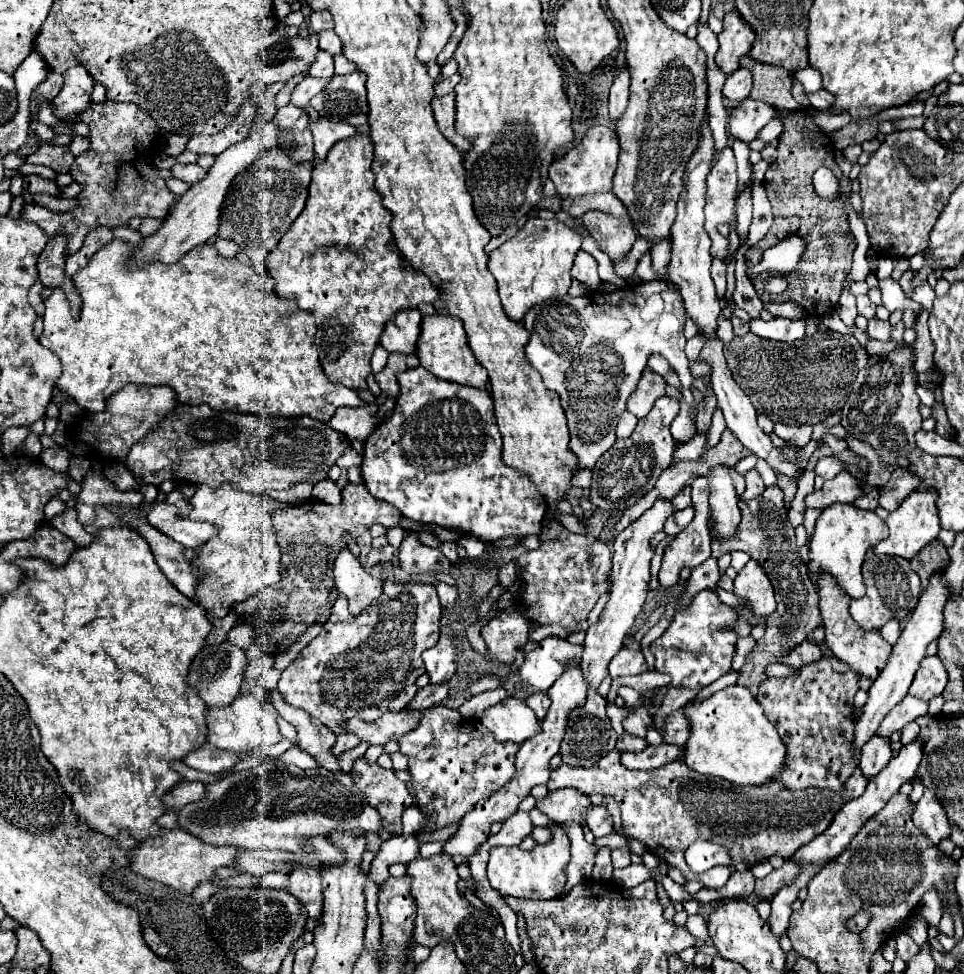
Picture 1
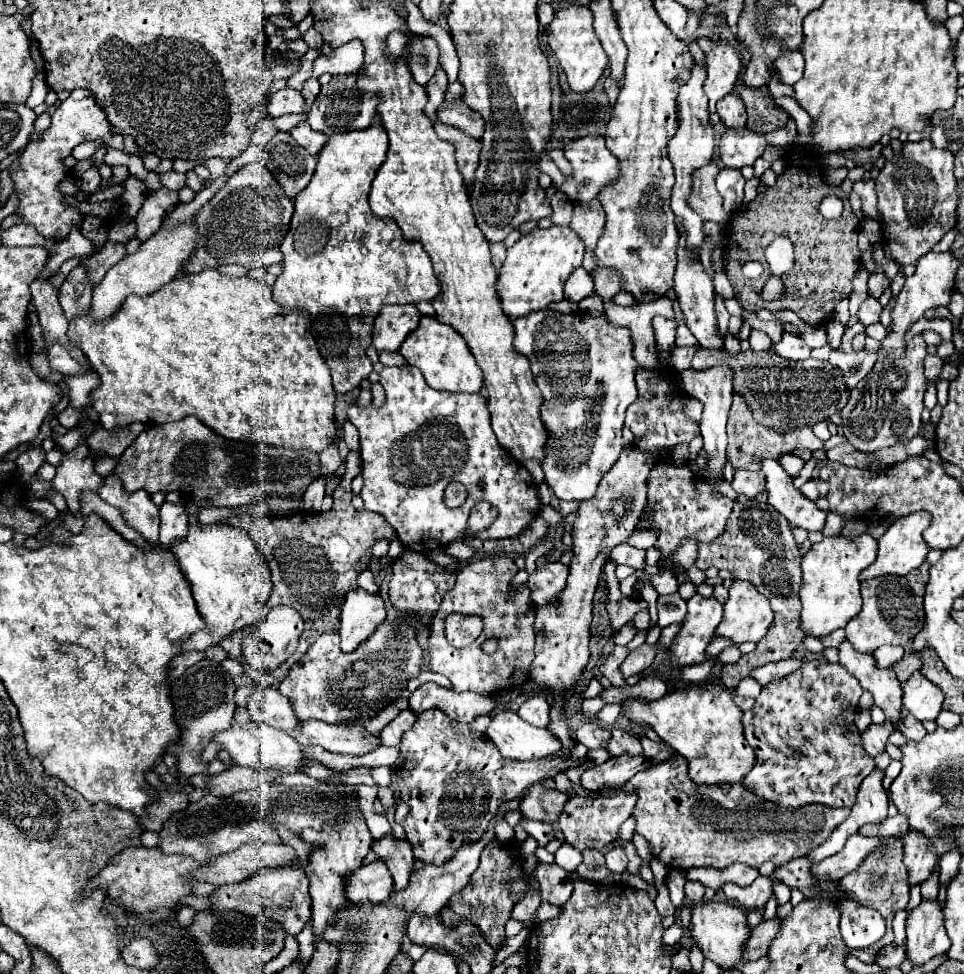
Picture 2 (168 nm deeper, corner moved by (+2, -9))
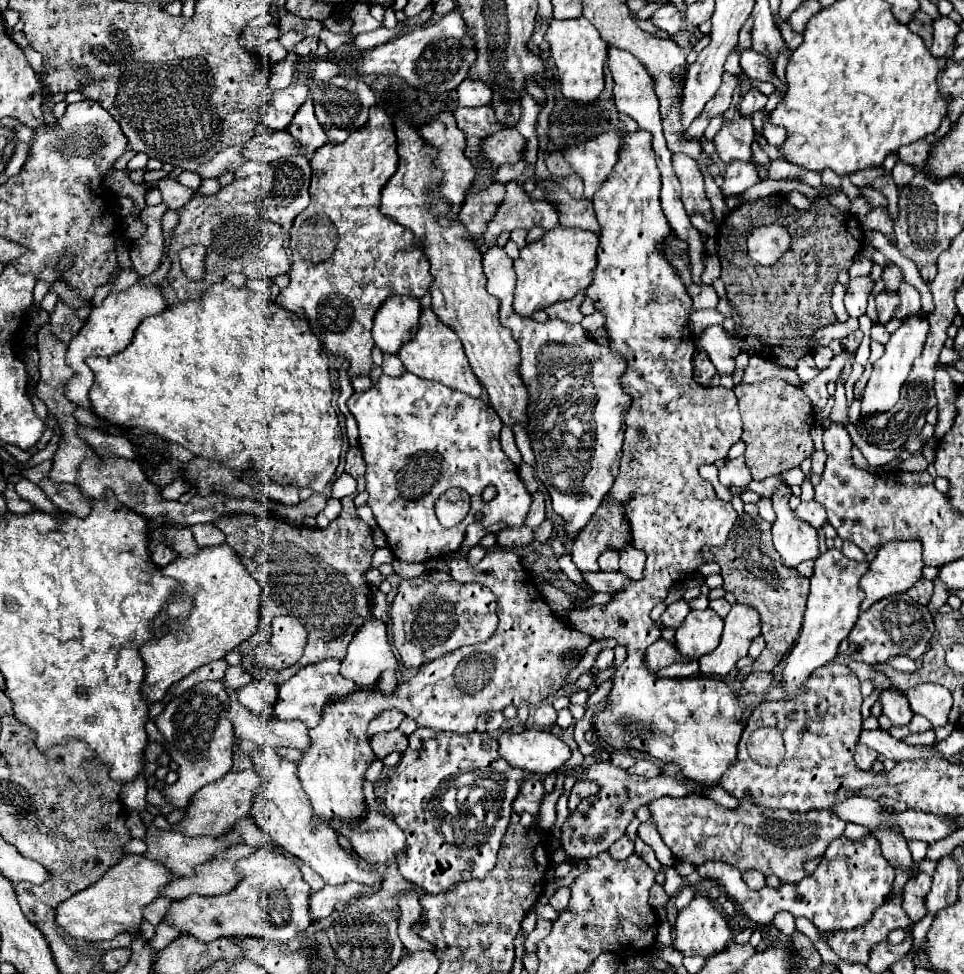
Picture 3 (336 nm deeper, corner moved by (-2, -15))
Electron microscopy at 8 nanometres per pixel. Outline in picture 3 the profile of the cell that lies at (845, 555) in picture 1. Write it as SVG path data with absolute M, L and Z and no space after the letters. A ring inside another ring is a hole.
M826 550L814 562L814 576L810 578L810 594L808 606L804 614L802 632L786 658L786 668L782 674L782 688L786 690L784 698L794 698L804 692L804 682L812 676L814 670L828 664L836 654L840 642L850 634L854 622L860 614L860 604L864 600L864 592L860 590L858 582L862 574L868 570L868 562L854 562L836 550Z

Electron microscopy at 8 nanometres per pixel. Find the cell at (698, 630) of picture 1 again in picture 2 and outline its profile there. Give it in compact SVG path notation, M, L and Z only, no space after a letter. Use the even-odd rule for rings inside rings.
M696 592L688 600L688 614L668 648L670 668L682 668L712 660L706 656L706 646L722 622L722 612L724 608L716 598L704 598Z

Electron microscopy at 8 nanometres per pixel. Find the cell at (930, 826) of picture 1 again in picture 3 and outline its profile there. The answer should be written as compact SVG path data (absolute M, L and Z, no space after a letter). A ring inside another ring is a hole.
M918 872L918 876L906 882L904 886L902 908L908 914L912 924L920 922L928 914L926 912L926 892L930 892L930 884L932 884L932 878L924 872Z

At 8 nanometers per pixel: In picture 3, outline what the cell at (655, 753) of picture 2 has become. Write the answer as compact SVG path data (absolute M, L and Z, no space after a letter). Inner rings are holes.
M636 760L636 764L632 768L628 768L628 772L644 776L644 778L654 778L660 774L660 768L652 760Z

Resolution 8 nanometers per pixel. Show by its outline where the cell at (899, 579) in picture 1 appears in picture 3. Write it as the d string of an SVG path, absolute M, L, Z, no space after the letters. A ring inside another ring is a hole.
M894 594L890 598L876 602L870 610L860 612L848 636L850 658L864 664L888 662L894 656L908 656L912 660L918 660L926 652L932 632L934 632L934 622L928 608L910 600L908 594Z

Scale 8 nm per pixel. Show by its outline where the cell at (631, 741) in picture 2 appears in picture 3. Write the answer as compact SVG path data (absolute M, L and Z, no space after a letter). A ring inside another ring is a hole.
M616 750L616 752L612 752L612 764L614 766L618 766L618 768L624 768L624 770L628 770L632 764L634 764L636 760L628 754L628 752L620 752L620 750Z

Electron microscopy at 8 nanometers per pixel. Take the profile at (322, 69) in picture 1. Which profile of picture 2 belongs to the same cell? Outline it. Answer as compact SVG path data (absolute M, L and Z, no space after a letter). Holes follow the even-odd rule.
M314 78L306 80L306 82L304 82L304 88L302 88L302 94L304 94L304 98L306 98L308 106L310 106L310 104L314 102L314 98L320 94L320 82L314 80Z

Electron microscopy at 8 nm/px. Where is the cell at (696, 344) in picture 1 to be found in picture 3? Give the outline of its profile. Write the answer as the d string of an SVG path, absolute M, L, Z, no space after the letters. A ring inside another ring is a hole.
M704 350L694 354L694 380L702 386L720 386L720 376Z

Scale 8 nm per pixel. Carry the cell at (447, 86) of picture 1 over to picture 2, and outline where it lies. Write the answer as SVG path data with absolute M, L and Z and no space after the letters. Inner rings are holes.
M446 100L442 110L438 110L438 120L444 124L452 124L478 140L484 132L482 116L478 112L470 110L466 104L460 104L458 100Z

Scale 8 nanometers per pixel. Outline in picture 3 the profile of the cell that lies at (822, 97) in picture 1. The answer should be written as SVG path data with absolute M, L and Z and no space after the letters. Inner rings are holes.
M734 48L732 52L738 52L738 56L740 56L740 66L742 66L744 74L748 74L748 78L752 78L752 80L762 80L762 82L772 82L778 90L780 90L780 88L786 88L786 86L770 72L772 62L770 62L766 56L762 58L762 54L758 54L758 52L740 50L740 48Z

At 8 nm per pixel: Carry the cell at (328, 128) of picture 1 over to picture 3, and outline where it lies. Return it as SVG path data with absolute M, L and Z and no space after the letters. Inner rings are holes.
M282 130L282 132L272 132L272 134L256 134L252 140L246 142L246 148L242 156L246 160L260 160L260 162L274 162L284 156L296 154L292 138Z

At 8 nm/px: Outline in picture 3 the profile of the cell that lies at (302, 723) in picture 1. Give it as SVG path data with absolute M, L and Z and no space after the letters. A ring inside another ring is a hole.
M252 680L250 684L238 688L238 700L258 716L262 716L264 710L274 706L276 696L278 696L278 686L268 680Z

